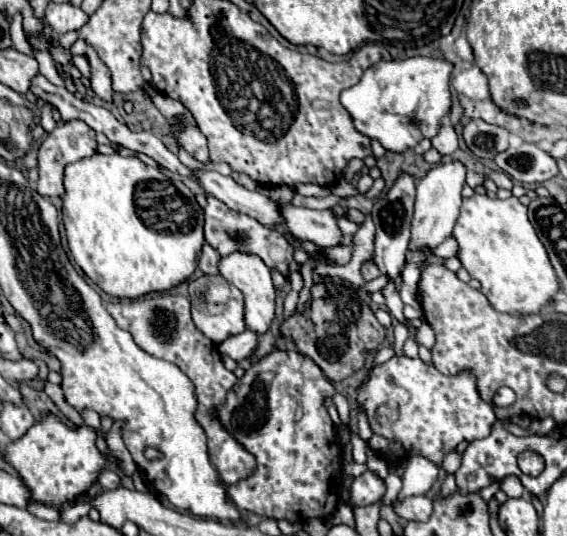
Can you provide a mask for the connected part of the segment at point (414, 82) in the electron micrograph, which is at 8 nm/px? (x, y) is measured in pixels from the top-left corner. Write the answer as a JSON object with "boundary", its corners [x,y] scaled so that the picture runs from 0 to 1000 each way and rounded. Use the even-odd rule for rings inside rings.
{"boundary":[[[743,103],[668,114],[640,136],[630,159],[601,174],[601,192],[619,211],[626,237],[640,252],[665,259],[686,282],[711,285],[735,271],[732,252],[739,259],[760,259],[778,241],[778,222],[795,207],[795,132],[799,118],[788,110]]]}

